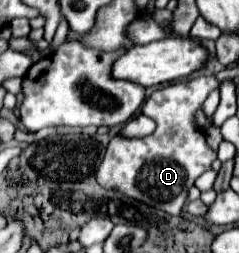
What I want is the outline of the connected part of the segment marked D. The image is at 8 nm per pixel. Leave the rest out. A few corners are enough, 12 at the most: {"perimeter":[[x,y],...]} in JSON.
{"perimeter":[[215,76],[155,90],[97,182],[167,214],[217,158],[193,120]]}

